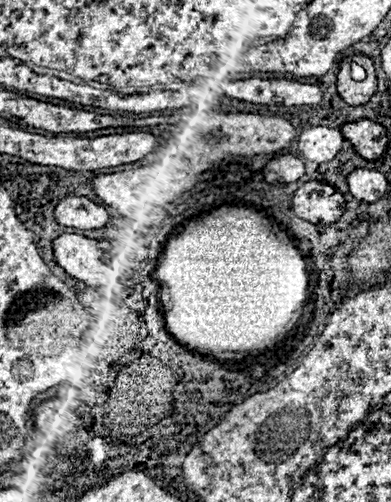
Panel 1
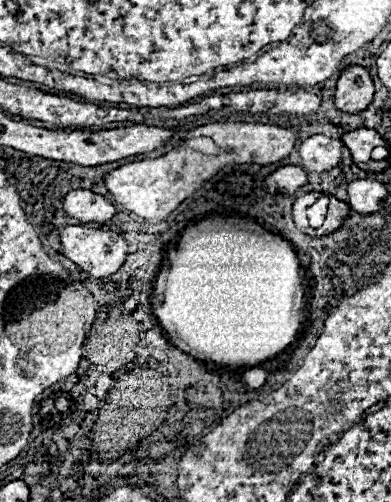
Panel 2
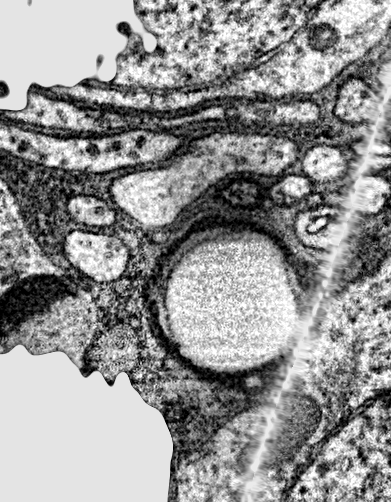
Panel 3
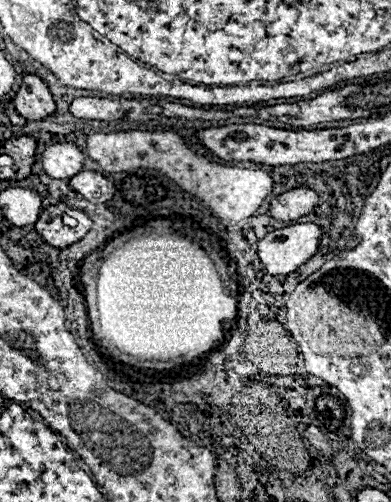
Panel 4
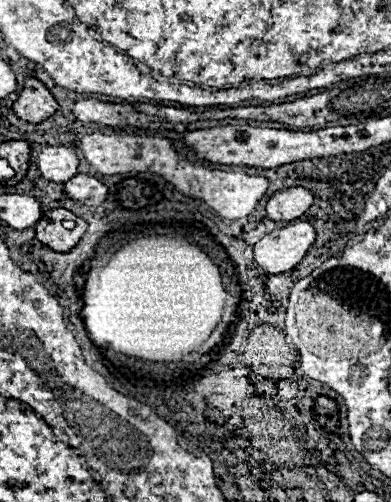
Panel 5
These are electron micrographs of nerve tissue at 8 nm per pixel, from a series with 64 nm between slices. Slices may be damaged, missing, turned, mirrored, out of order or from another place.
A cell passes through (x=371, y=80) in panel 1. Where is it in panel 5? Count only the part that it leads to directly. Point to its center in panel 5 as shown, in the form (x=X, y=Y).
(x=35, y=105)

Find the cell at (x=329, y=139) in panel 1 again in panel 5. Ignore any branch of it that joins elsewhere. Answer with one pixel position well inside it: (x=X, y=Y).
(x=55, y=165)

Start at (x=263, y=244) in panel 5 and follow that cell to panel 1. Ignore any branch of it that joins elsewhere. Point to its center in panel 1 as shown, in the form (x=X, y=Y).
(x=93, y=261)

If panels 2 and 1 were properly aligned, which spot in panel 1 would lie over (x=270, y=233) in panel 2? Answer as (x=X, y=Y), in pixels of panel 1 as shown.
(x=273, y=227)

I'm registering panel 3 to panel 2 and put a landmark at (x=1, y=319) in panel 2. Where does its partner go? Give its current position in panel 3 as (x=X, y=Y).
(x=0, y=326)

